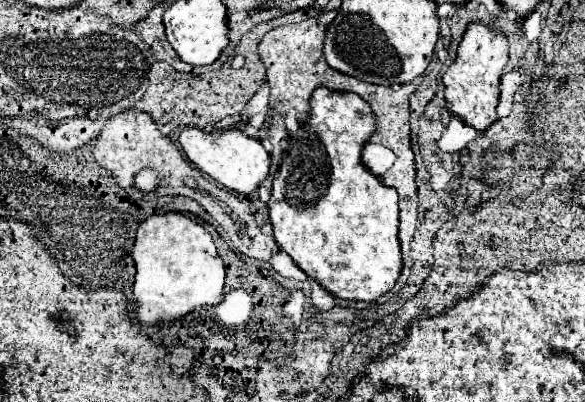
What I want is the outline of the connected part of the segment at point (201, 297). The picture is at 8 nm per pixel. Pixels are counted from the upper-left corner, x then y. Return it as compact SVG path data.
M165 213L165 215L151 215L139 227L133 243L131 257L135 261L135 285L133 295L137 299L137 319L139 323L169 323L193 309L205 305L217 305L223 299L223 285L225 285L225 267L221 257L217 255L215 243L209 231L197 223L195 219L181 215L181 213Z

